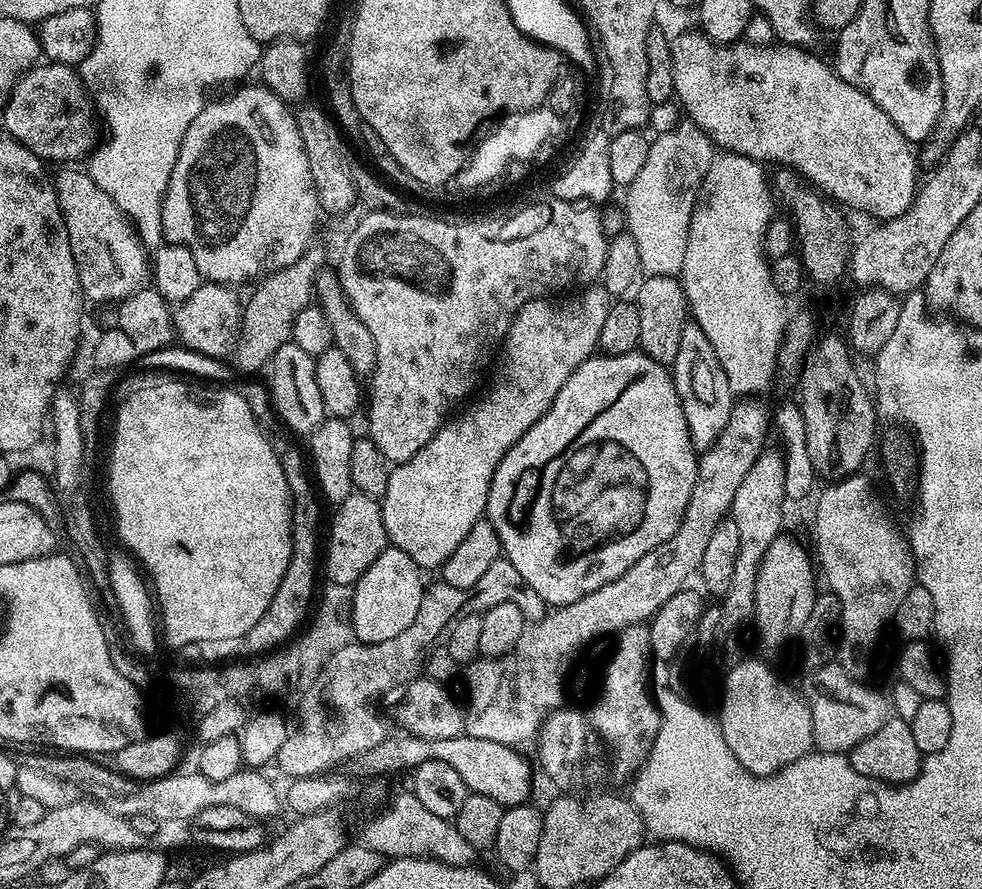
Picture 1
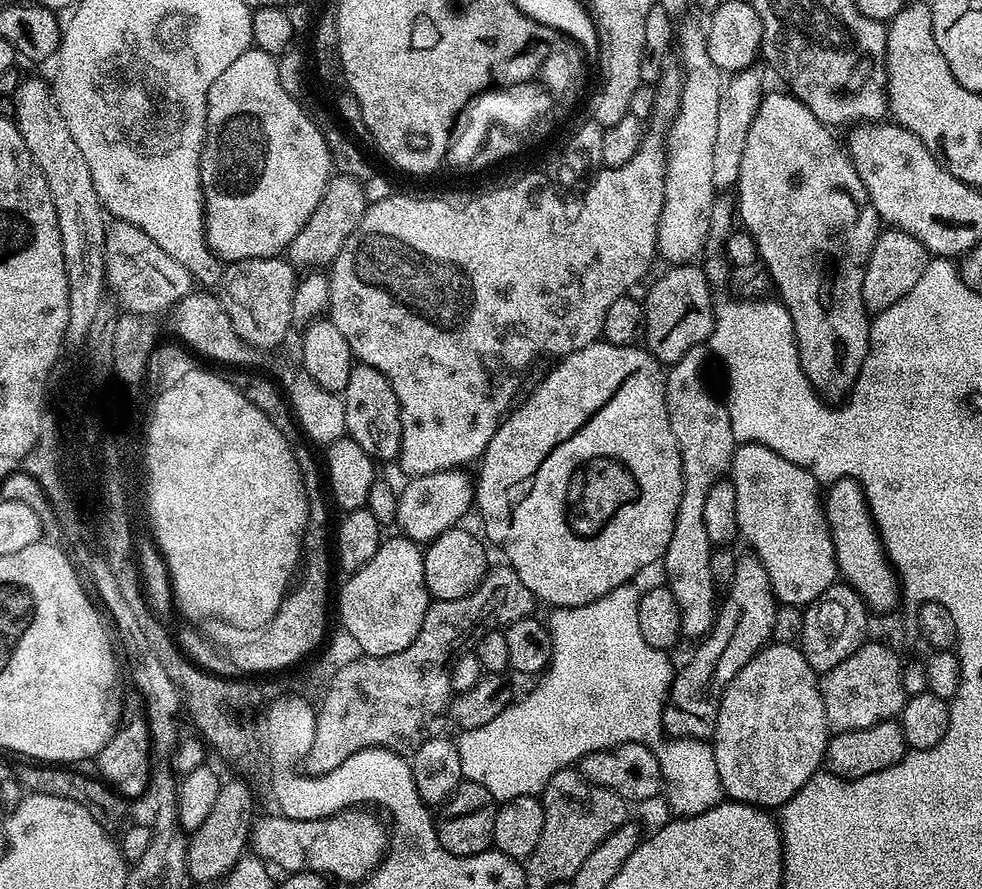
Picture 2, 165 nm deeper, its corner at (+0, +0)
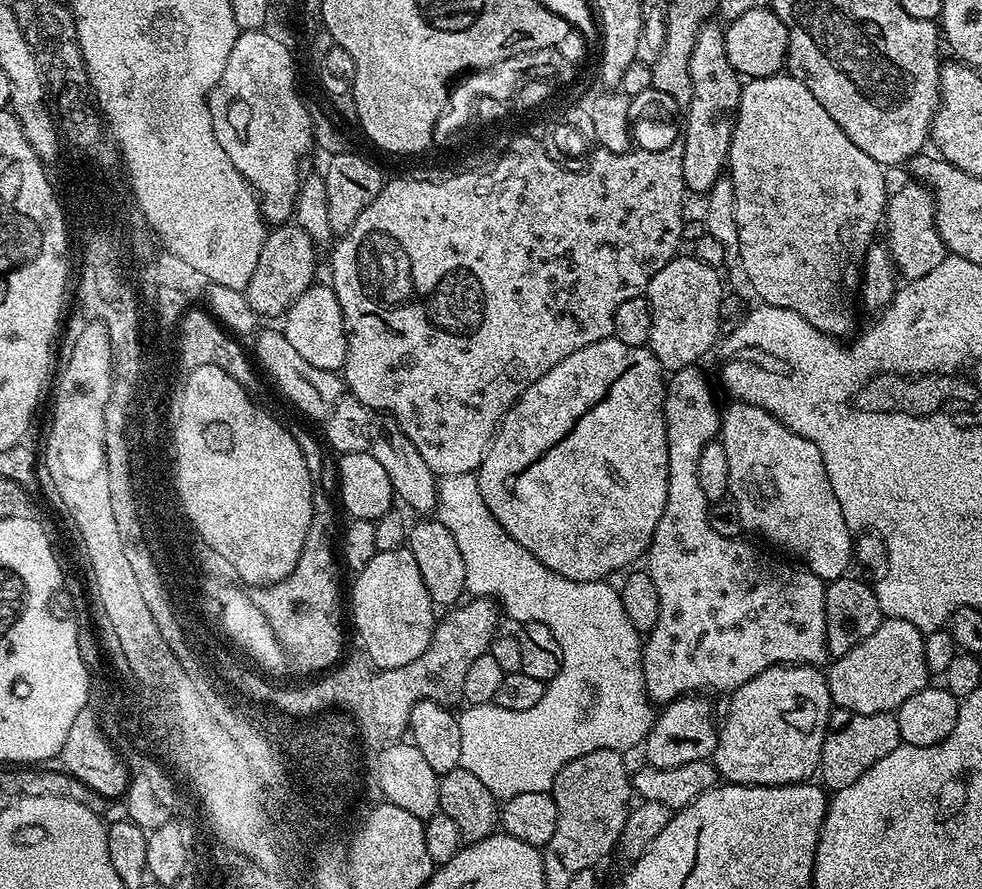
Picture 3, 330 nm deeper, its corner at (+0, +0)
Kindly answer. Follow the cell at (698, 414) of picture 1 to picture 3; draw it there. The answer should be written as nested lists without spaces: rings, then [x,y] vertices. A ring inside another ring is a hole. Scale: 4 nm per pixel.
[[[699,367],[680,368],[677,372],[667,377],[664,390],[664,417],[666,418],[666,446],[668,447],[668,485],[666,486],[666,510],[662,510],[662,518],[658,518],[658,526],[654,530],[654,538],[650,542],[646,553],[646,571],[648,577],[658,589],[660,602],[658,622],[654,624],[654,630],[647,633],[643,641],[644,650],[644,685],[648,691],[648,699],[653,705],[663,706],[679,696],[689,694],[713,694],[712,692],[725,692],[731,694],[740,688],[750,678],[762,674],[762,670],[772,668],[776,664],[811,664],[824,666],[829,663],[830,657],[826,646],[826,582],[818,578],[809,568],[796,564],[783,564],[780,560],[771,560],[770,557],[760,557],[752,544],[747,544],[747,539],[731,540],[722,538],[722,534],[716,533],[714,526],[710,526],[708,517],[709,501],[706,494],[702,494],[702,486],[698,486],[698,458],[702,458],[702,450],[711,440],[717,439],[720,434],[720,421],[722,419],[721,405],[716,405],[716,396],[708,385],[706,377],[700,373]]]

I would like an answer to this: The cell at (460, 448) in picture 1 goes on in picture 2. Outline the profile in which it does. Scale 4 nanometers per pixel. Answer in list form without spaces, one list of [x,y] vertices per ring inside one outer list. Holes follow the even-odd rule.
[[[451,468],[450,470],[442,470],[441,472],[435,472],[434,474],[426,474],[425,476],[414,476],[411,477],[407,481],[408,485],[405,486],[404,492],[403,490],[399,493],[399,500],[397,502],[397,512],[396,512],[396,520],[395,520],[395,527],[399,529],[403,535],[407,536],[409,540],[415,540],[417,544],[424,546],[431,542],[434,538],[438,538],[442,535],[446,530],[450,530],[451,528],[457,527],[461,523],[460,520],[463,518],[464,515],[467,514],[468,511],[473,511],[474,508],[474,480],[473,477],[470,475],[467,476],[467,471],[458,469],[458,468]]]

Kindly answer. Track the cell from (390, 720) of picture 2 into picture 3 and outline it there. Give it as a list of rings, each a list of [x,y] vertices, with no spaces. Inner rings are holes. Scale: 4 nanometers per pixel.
[[[468,598],[445,612],[448,613],[437,619],[430,646],[422,650],[420,657],[414,658],[410,666],[380,670],[372,684],[372,692],[376,692],[376,720],[380,720],[388,732],[399,732],[403,737],[409,731],[414,706],[423,700],[445,706],[460,704],[469,667],[479,655],[491,649],[498,632],[496,627],[502,621],[501,609],[491,598]]]

